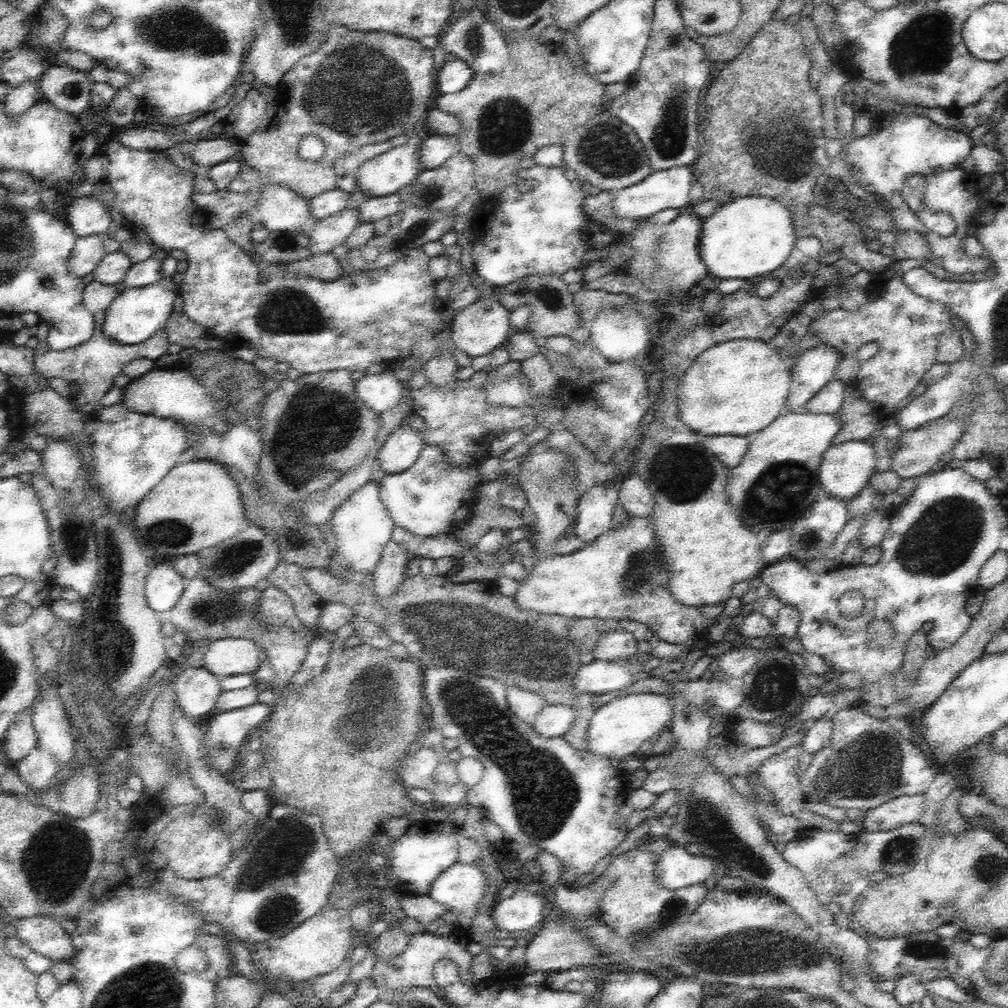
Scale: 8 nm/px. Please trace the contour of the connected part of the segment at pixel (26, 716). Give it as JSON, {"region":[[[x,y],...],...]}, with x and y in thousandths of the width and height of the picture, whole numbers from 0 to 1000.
{"region":[[[32,701],[24,702],[8,720],[6,730],[2,734],[2,747],[5,752],[16,756],[28,750],[30,744],[37,740],[37,736]]]}

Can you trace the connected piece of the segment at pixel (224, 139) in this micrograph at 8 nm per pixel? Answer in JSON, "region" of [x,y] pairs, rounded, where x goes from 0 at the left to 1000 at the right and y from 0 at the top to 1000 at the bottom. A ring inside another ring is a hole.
{"region":[[[221,132],[215,137],[194,140],[189,157],[193,165],[208,168],[230,157],[235,149],[237,143]]]}

